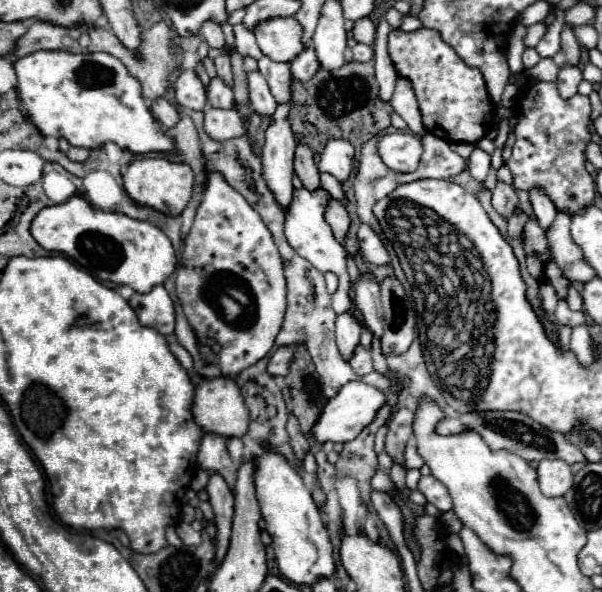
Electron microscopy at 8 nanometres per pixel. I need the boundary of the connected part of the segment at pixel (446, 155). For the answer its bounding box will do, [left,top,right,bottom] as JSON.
[398,133,466,183]

